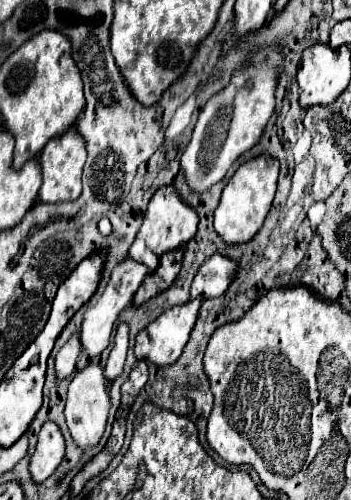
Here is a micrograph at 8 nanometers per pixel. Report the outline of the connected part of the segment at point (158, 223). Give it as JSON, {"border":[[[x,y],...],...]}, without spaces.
{"border":[[[161,187],[153,199],[149,201],[149,207],[147,207],[147,213],[143,217],[143,225],[129,249],[129,257],[133,261],[139,261],[143,265],[147,265],[149,271],[155,271],[157,269],[157,261],[161,259],[163,253],[167,251],[173,251],[177,247],[181,247],[185,241],[189,241],[197,231],[197,213],[195,209],[187,207],[179,195],[175,193],[173,187]]]}

